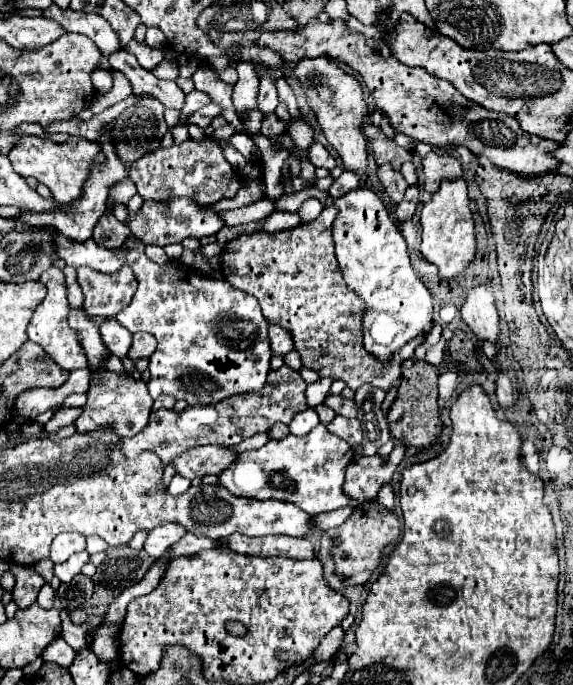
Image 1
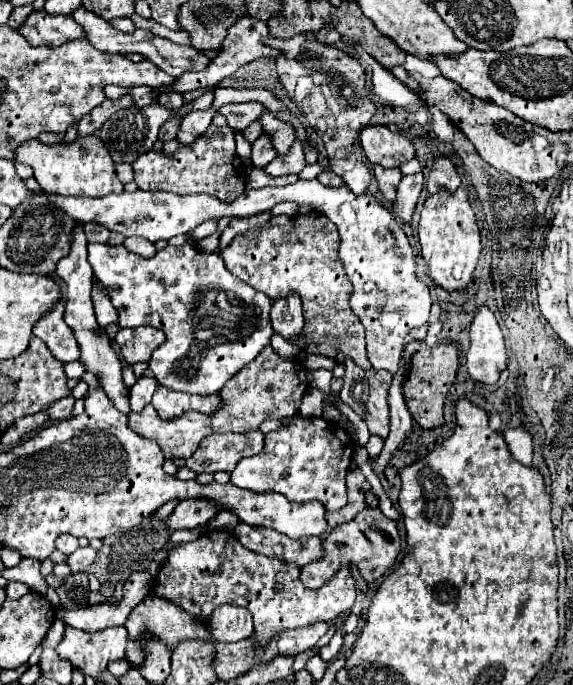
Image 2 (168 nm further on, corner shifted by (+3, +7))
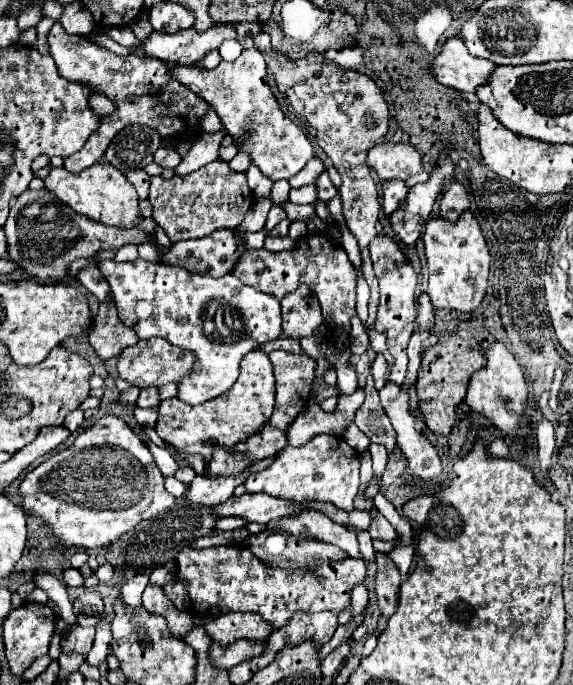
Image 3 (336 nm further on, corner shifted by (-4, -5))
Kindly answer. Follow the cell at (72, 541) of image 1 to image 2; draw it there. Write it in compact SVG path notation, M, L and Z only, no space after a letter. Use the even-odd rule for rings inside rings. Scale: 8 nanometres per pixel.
M62 534L60 538L56 538L56 550L64 552L64 554L72 554L78 548L78 538Z

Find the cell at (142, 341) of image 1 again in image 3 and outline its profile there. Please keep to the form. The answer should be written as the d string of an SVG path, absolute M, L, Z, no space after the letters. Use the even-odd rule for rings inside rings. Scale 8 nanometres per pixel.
M149 338L149 340L139 340L131 348L125 348L119 356L117 370L119 370L119 378L127 380L131 386L137 386L137 388L157 386L159 388L163 384L179 382L183 376L189 376L193 364L195 364L195 354L183 348L177 348L163 338Z

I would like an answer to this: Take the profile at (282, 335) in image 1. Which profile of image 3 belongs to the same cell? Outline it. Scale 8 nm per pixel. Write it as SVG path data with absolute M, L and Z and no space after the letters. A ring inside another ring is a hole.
M301 286L287 294L281 300L281 308L283 308L283 334L289 338L303 338L303 336L311 336L313 330L321 324L323 316L321 316L321 308L319 308L319 300L315 300L315 294L311 292L311 288Z

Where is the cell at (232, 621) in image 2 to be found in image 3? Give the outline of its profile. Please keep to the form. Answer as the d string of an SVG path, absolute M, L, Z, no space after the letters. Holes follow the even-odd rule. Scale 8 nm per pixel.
M229 612L217 618L211 618L205 622L207 634L227 646L239 638L251 638L251 640L267 640L271 636L273 628L261 616L255 616L253 612Z

